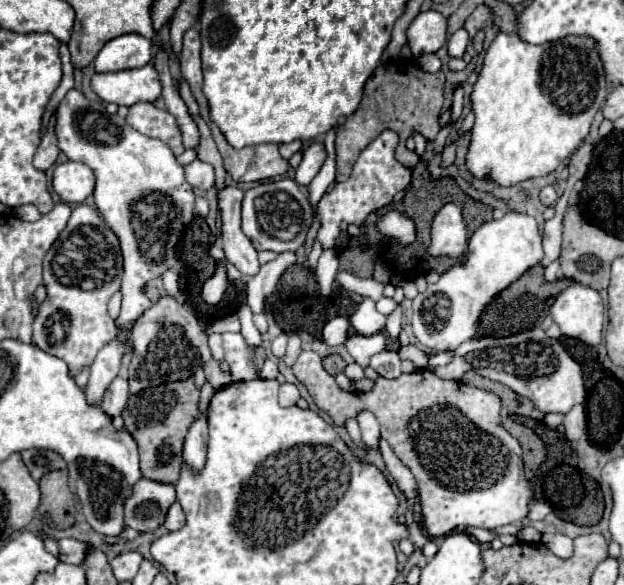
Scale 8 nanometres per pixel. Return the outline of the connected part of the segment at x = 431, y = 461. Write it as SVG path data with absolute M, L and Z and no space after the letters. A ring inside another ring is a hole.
M303 351L299 355L297 363L293 365L293 375L307 387L315 405L325 411L339 427L345 427L347 419L355 419L361 411L371 411L377 417L385 441L393 453L411 469L419 483L423 501L423 525L431 537L445 537L447 533L469 525L495 529L523 521L527 517L529 503L533 501L533 489L523 475L523 459L517 439L501 427L499 399L493 393L477 387L467 387L461 381L439 379L429 369L403 373L397 379L379 377L375 381L375 389L369 393L345 393L321 367L321 357L313 351Z

